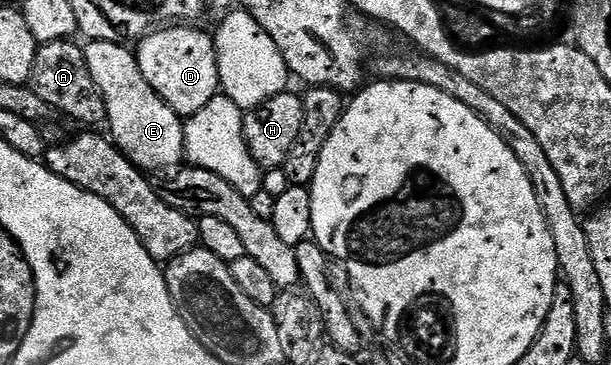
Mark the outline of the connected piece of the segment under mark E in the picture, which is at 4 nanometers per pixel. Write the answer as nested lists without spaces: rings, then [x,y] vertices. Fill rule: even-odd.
[[[90,41],[88,45],[84,47],[87,68],[91,68],[91,76],[105,97],[108,133],[115,145],[142,172],[169,172],[180,167],[186,161],[185,123],[181,115],[160,98],[155,88],[147,84],[137,63],[136,53],[128,50],[128,45],[116,42]]]

